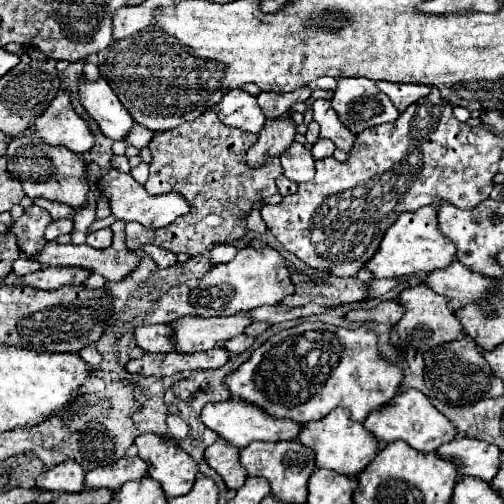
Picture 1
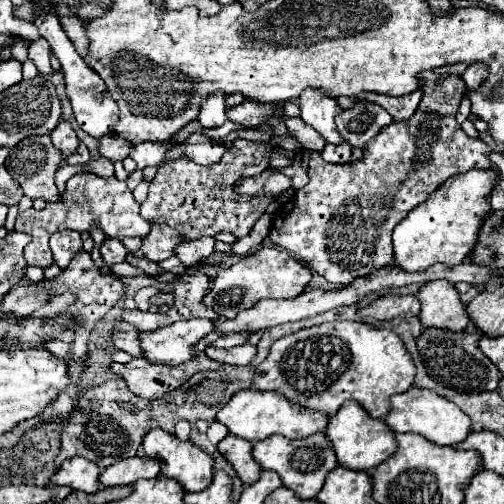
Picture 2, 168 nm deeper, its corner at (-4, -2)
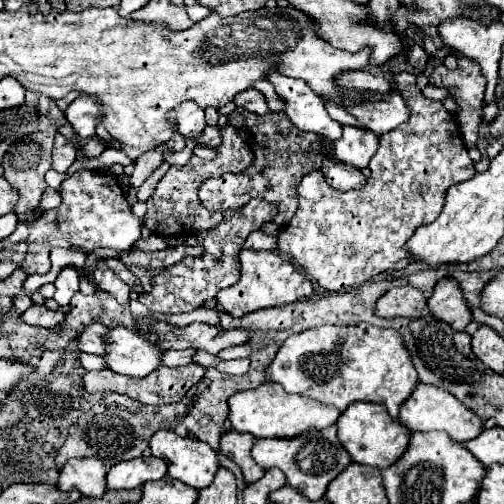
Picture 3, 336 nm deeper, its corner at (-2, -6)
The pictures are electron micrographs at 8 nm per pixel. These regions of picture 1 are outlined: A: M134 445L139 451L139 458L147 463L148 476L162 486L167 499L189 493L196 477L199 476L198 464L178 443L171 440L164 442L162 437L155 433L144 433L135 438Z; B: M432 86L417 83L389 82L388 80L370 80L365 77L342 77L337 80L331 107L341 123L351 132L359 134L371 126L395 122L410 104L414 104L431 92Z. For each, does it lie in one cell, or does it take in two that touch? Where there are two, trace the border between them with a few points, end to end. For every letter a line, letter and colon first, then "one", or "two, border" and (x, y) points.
A: one
B: two, border (376, 81), (375, 84), (396, 107), (399, 113)

